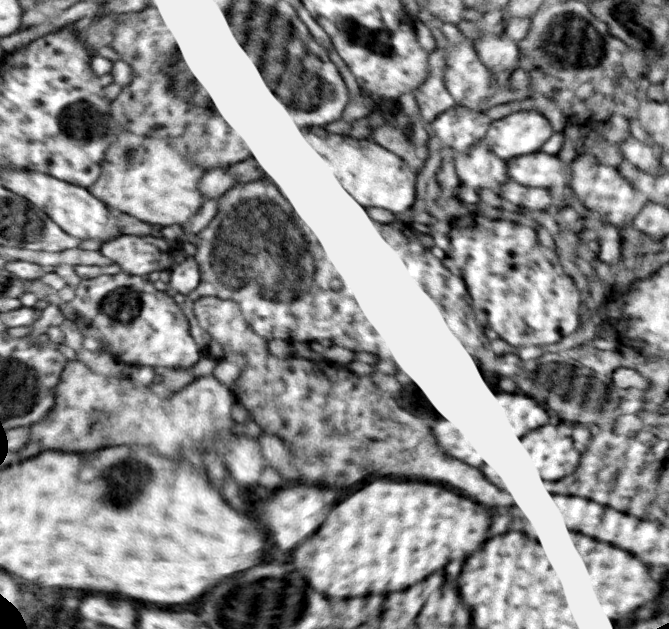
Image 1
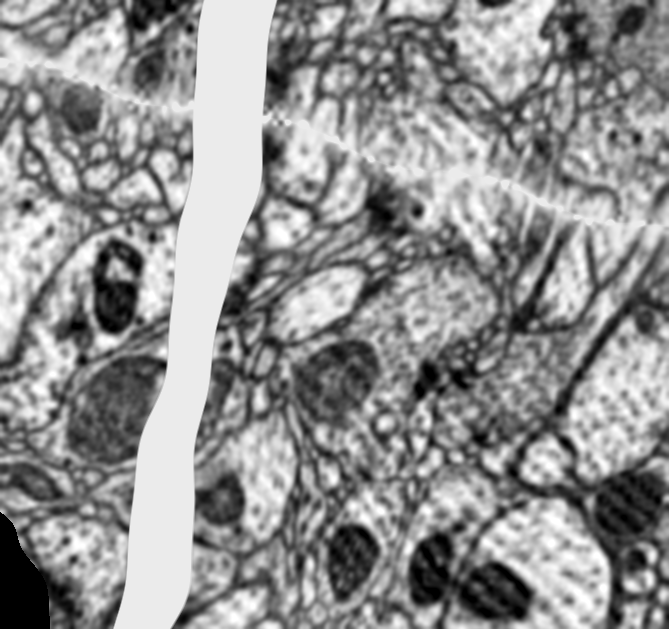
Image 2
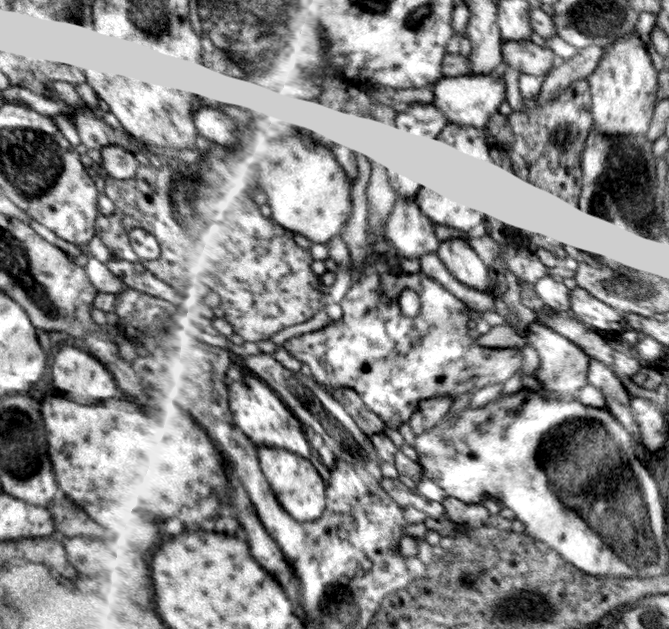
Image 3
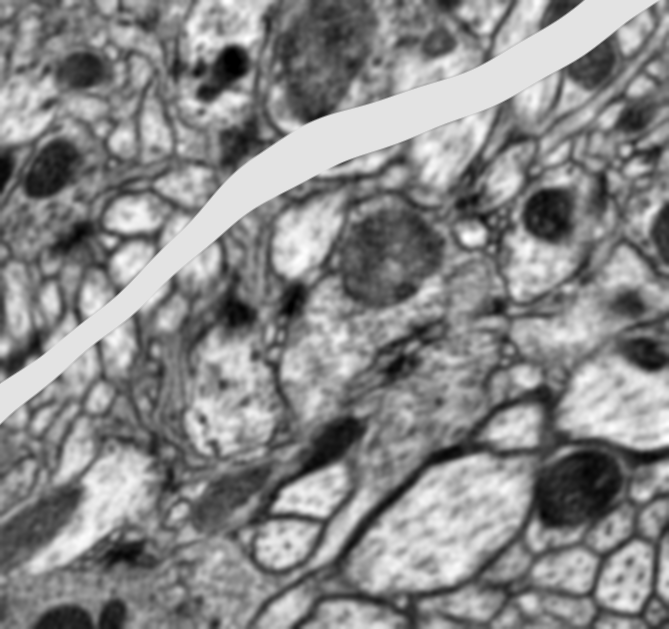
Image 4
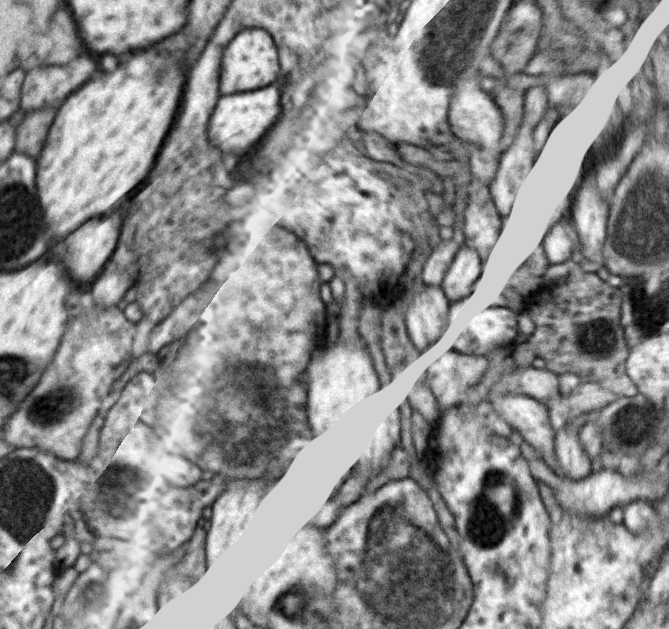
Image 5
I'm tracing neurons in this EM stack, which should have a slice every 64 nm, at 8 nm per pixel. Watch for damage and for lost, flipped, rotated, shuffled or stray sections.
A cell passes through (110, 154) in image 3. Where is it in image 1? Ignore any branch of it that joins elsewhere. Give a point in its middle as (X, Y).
(185, 279)

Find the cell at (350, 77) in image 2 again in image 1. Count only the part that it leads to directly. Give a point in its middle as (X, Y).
(608, 193)

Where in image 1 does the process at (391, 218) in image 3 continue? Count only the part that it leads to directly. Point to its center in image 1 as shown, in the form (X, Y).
(478, 168)

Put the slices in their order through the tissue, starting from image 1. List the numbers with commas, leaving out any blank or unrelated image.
1, 4, 5, 2, 3

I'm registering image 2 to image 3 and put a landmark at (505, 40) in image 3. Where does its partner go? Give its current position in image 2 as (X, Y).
(123, 172)

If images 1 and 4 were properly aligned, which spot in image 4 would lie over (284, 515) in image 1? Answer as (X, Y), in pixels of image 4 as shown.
(523, 422)

